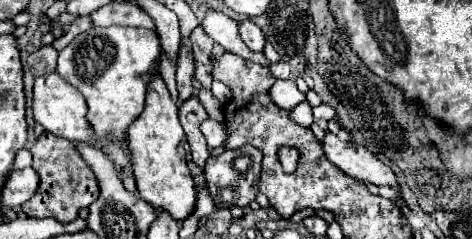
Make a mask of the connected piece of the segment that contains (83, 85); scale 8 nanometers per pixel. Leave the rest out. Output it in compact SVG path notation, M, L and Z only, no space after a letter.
M108 26L78 34L60 54L56 74L76 86L88 104L88 120L98 136L114 132L126 136L126 128L144 110L146 86L154 72L158 72L160 38L144 28Z

